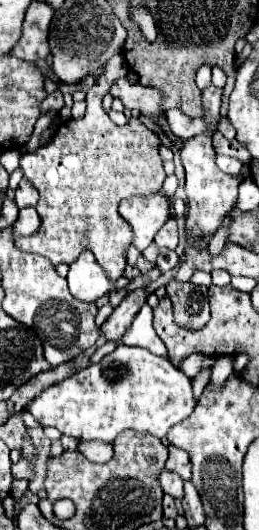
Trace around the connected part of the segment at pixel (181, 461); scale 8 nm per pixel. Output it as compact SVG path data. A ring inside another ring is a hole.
M168 446L170 450L170 456L166 460L166 470L178 474L182 480L190 480L190 470L192 470L192 464L190 464L190 456L186 450L180 450L176 446Z

